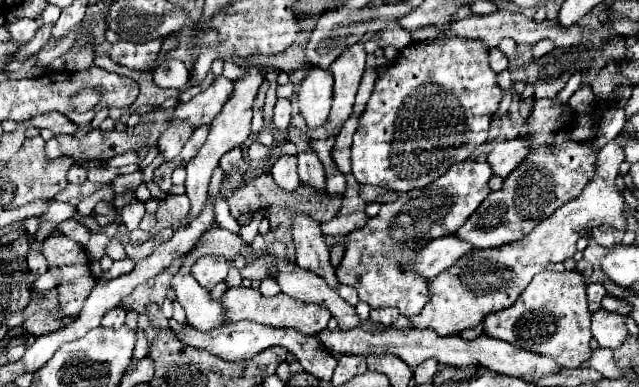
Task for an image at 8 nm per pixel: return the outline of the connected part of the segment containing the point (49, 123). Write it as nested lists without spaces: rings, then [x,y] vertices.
[[[50,112],[50,114],[42,114],[42,116],[36,116],[34,120],[26,122],[26,128],[28,126],[36,126],[36,128],[48,128],[52,130],[54,134],[74,134],[78,130],[78,126],[74,122],[70,122],[66,116],[58,114],[58,112]]]

